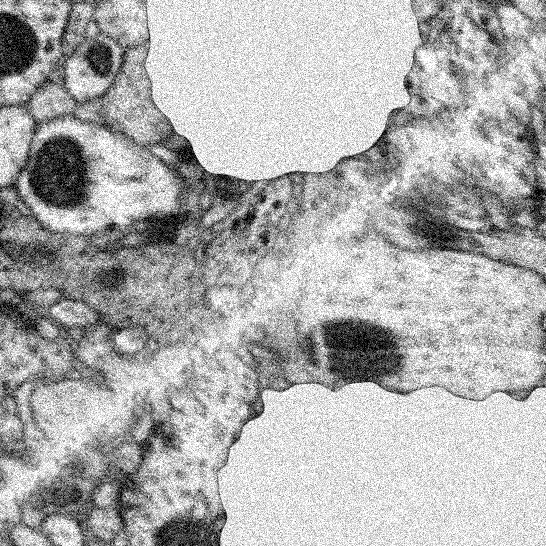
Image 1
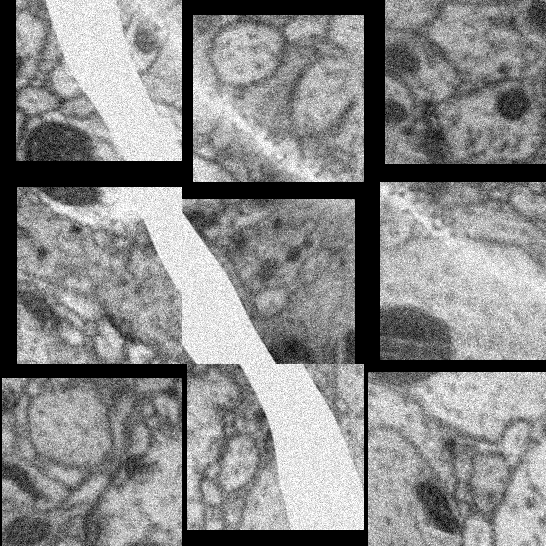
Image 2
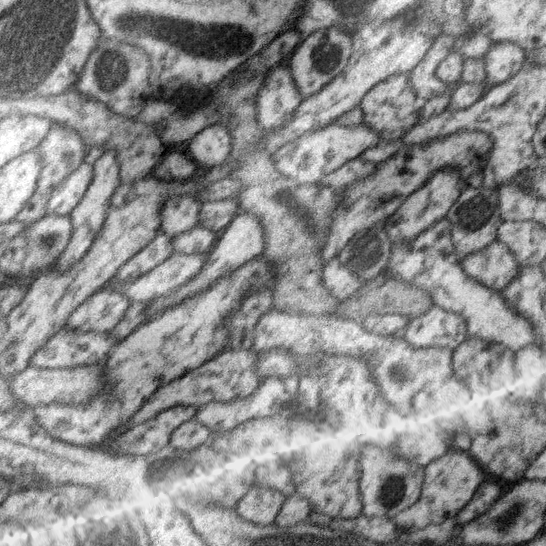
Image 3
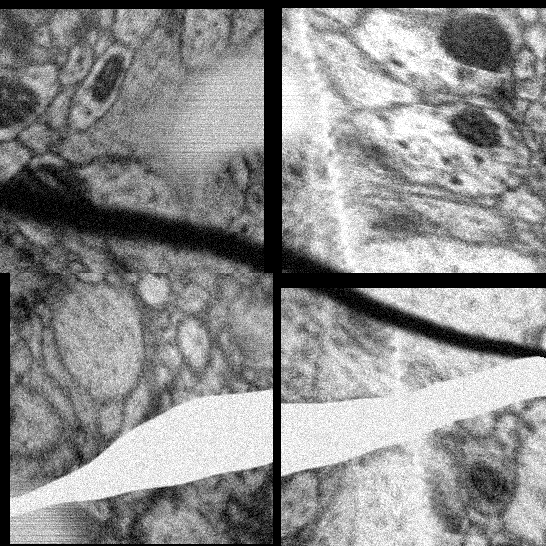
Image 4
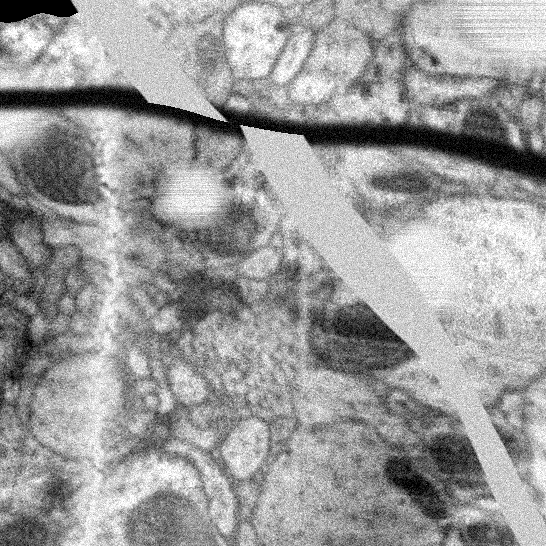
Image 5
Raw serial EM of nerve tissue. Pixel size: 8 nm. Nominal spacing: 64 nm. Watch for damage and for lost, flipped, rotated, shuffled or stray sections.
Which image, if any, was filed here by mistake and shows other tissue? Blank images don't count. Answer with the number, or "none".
3

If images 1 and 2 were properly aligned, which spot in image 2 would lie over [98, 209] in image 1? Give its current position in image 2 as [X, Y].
[99, 205]

